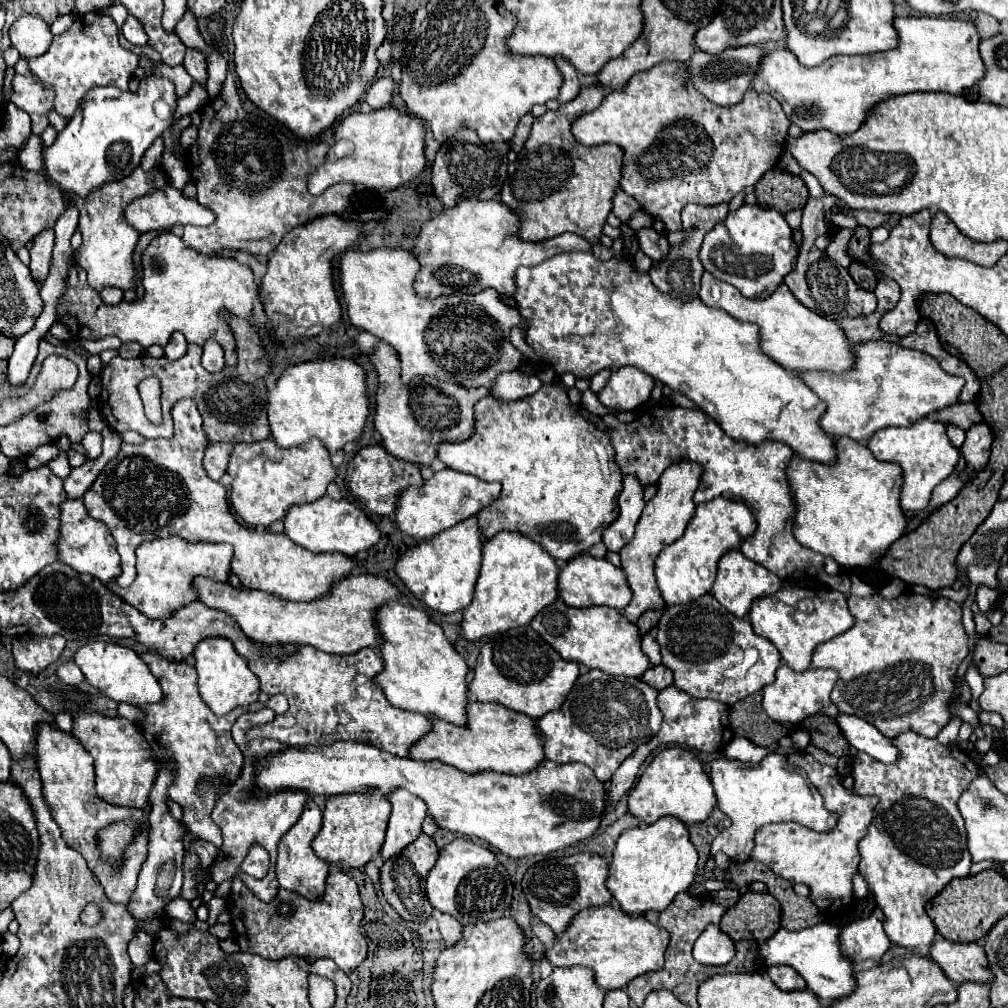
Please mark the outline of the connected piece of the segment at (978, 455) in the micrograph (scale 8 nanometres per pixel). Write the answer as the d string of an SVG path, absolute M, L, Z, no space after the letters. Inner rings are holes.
M986 422L974 424L966 432L966 442L962 444L960 452L964 454L970 470L980 470L980 468L984 468L984 464L988 464L992 440L994 440L994 436L992 436L992 430Z

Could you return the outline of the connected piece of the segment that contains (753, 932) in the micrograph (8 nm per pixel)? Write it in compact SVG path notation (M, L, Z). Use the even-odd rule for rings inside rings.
M746 892L726 910L720 930L732 940L764 942L780 928L780 902L768 892Z

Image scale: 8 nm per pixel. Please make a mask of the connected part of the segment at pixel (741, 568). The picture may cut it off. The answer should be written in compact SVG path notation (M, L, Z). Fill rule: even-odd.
M728 550L720 560L718 560L718 574L716 574L716 582L712 586L712 594L716 596L716 600L728 610L734 612L734 616L744 618L750 610L752 600L762 598L762 596L770 596L774 594L778 588L782 586L782 580L778 576L772 576L772 572L768 572L764 566L752 562L750 558L746 558L740 550Z

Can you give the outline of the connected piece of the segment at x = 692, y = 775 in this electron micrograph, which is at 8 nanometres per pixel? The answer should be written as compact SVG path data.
M678 746L662 750L640 774L636 786L628 794L628 812L646 824L654 824L662 816L674 816L684 824L704 822L714 806L714 790L702 762L690 750Z

